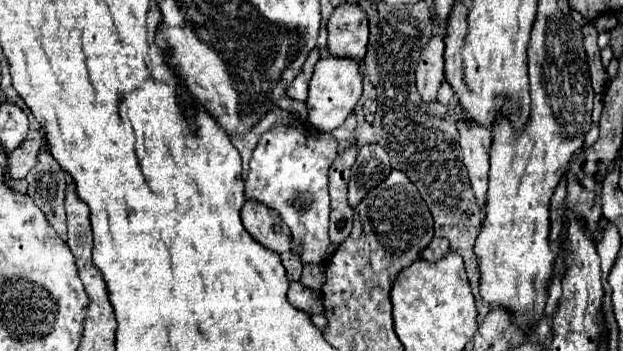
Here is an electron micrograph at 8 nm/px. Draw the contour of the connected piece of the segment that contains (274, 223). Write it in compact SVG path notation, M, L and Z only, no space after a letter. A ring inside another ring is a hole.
M247 201L241 209L241 219L249 235L269 251L275 253L291 251L293 241L289 241L289 229L285 229L281 217L277 217L273 209Z

